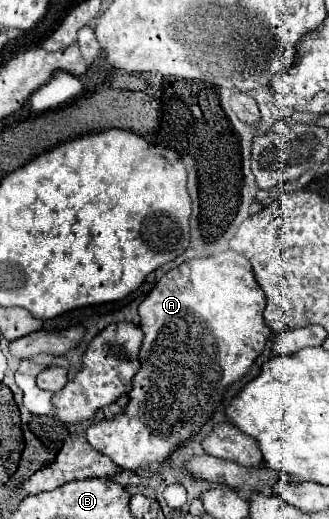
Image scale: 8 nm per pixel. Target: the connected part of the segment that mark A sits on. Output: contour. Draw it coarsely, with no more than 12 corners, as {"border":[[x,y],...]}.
{"border":[[236,251],[168,271],[138,307],[122,415],[88,443],[170,461],[266,349]]}

